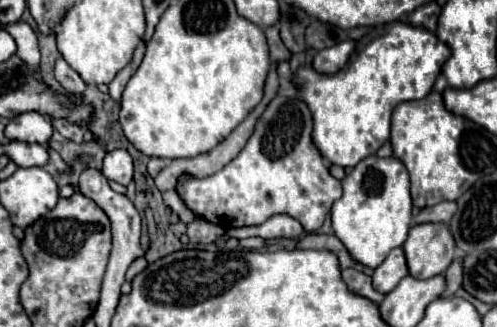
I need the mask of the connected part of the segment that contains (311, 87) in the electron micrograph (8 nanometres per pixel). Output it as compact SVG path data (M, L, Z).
M396 20L376 30L376 36L358 46L351 61L334 76L300 68L294 84L314 118L314 144L330 162L344 168L356 166L362 158L376 154L390 138L390 116L396 104L418 100L430 94L450 48L430 30Z

